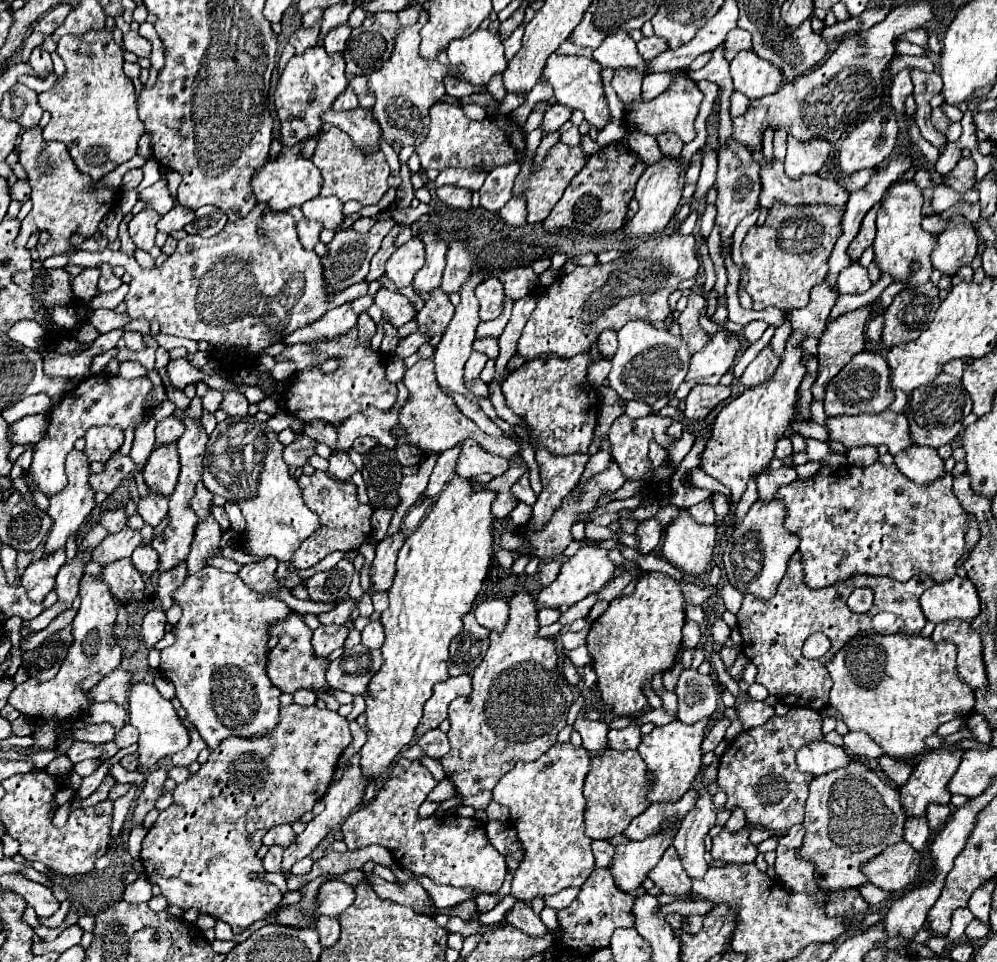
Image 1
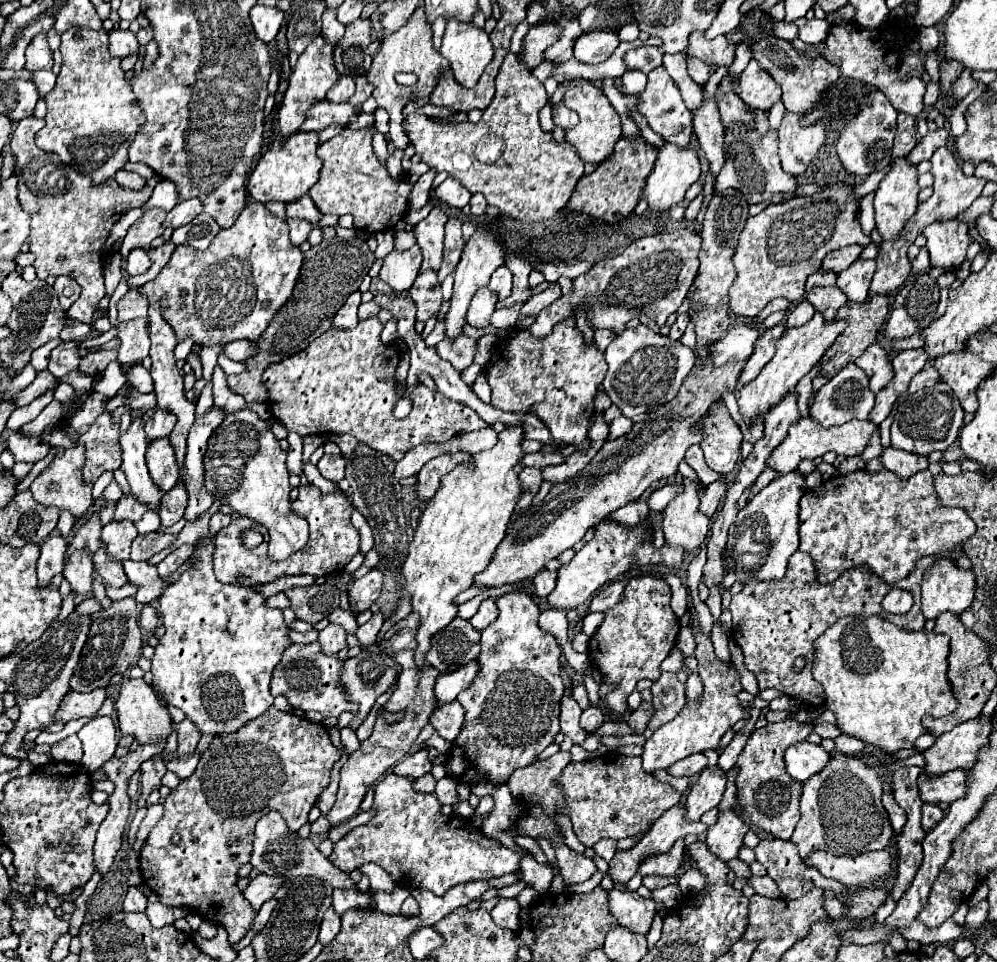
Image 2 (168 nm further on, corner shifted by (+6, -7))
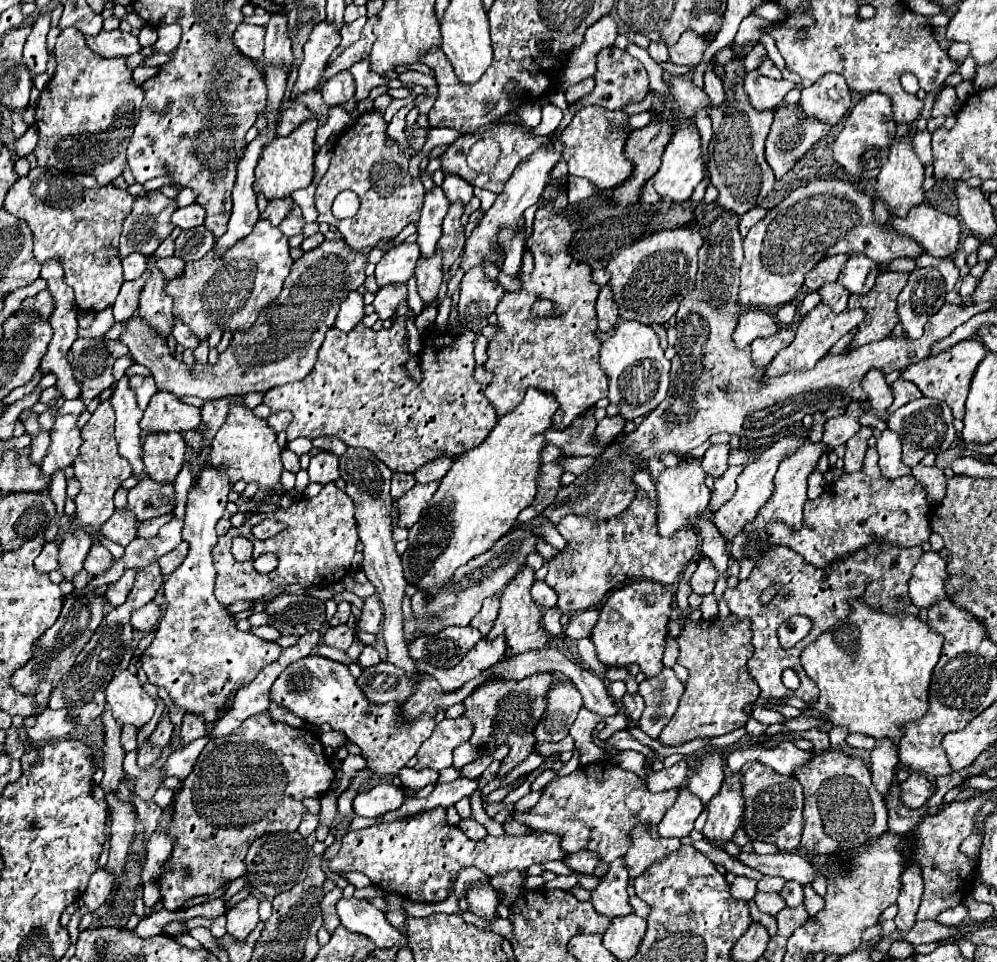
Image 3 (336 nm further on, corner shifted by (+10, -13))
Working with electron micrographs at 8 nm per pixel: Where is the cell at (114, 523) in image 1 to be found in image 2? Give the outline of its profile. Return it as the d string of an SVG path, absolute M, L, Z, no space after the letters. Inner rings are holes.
M123 494L121 500L117 502L115 520L131 520L131 522L137 522L147 510L149 510L149 506L143 504L141 500L137 500L133 494Z

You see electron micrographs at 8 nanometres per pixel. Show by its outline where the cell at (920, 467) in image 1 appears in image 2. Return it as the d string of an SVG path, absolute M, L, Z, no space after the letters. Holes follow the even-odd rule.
M887 446L881 454L881 462L883 466L897 474L899 478L909 478L913 476L913 472L919 472L919 470L927 470L929 466L929 460L923 458L923 456L913 456L913 454L907 454L907 452L901 452L897 448L891 448Z

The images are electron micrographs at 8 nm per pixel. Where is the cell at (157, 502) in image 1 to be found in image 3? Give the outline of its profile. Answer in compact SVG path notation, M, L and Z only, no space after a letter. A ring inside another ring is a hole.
M123 376L117 382L117 390L111 398L111 406L117 414L117 422L115 422L117 450L129 462L133 476L141 482L145 478L145 466L143 466L143 458L141 458L143 440L141 440L141 428L139 428L143 410L135 402L135 394L129 388L127 376Z

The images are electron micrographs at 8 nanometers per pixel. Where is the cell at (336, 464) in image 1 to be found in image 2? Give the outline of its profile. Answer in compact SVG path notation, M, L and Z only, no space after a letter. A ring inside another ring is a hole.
M323 454L323 458L317 462L317 468L323 474L323 478L327 478L331 482L339 482L345 476L345 458Z

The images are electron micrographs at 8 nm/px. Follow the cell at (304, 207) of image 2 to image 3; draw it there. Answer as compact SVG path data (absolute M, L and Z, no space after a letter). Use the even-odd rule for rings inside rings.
M281 198L281 200L273 200L269 202L267 210L261 214L261 218L267 218L273 226L279 226L283 222L283 218L289 214L293 206L293 198Z

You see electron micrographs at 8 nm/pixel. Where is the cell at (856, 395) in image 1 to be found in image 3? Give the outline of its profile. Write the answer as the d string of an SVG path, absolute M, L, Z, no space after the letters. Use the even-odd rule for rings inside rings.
M851 402L843 408L843 414L829 418L823 426L823 442L831 448L845 444L861 428L859 416L863 414L863 402Z

